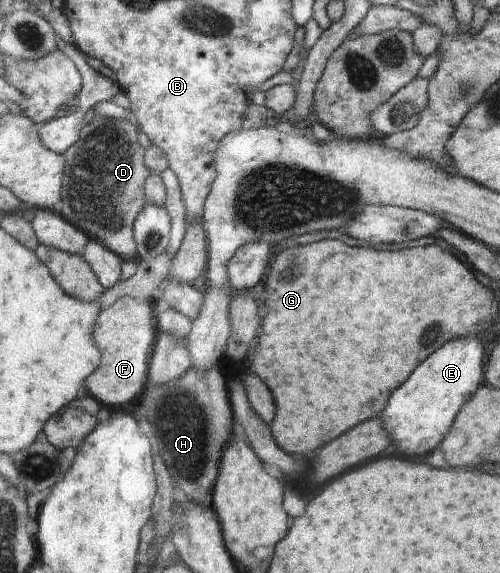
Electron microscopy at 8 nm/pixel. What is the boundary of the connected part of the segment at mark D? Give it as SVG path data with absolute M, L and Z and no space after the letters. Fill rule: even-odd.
M95 115L81 130L78 142L65 152L60 215L120 257L136 257L133 225L148 203L145 181L151 171L145 162L145 148L138 142L138 131L139 127L128 120Z

